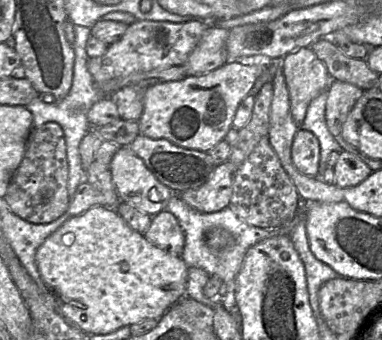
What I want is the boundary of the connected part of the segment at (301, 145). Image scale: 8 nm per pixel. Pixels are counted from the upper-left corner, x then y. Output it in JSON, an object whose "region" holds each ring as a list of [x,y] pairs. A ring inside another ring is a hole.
{"region":[[[300,127],[292,144],[292,159],[296,168],[309,177],[319,177],[320,152],[318,138]]]}

